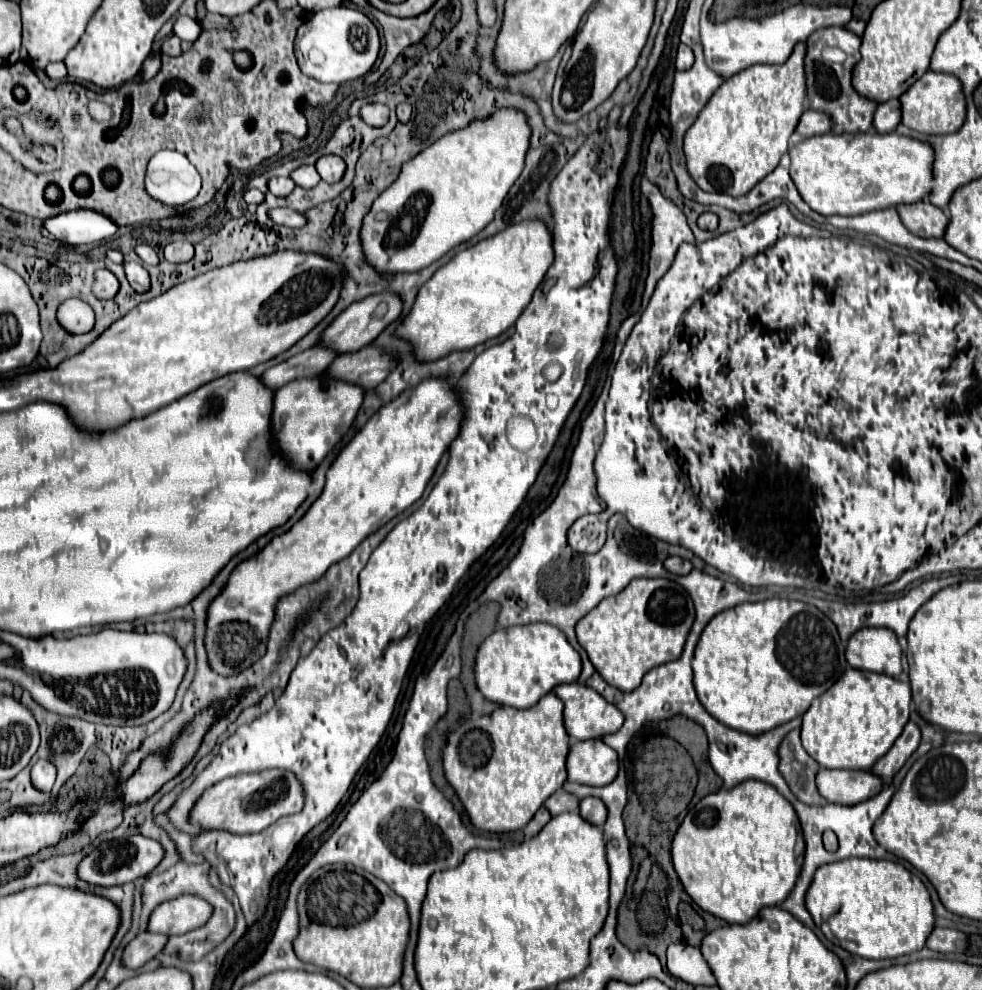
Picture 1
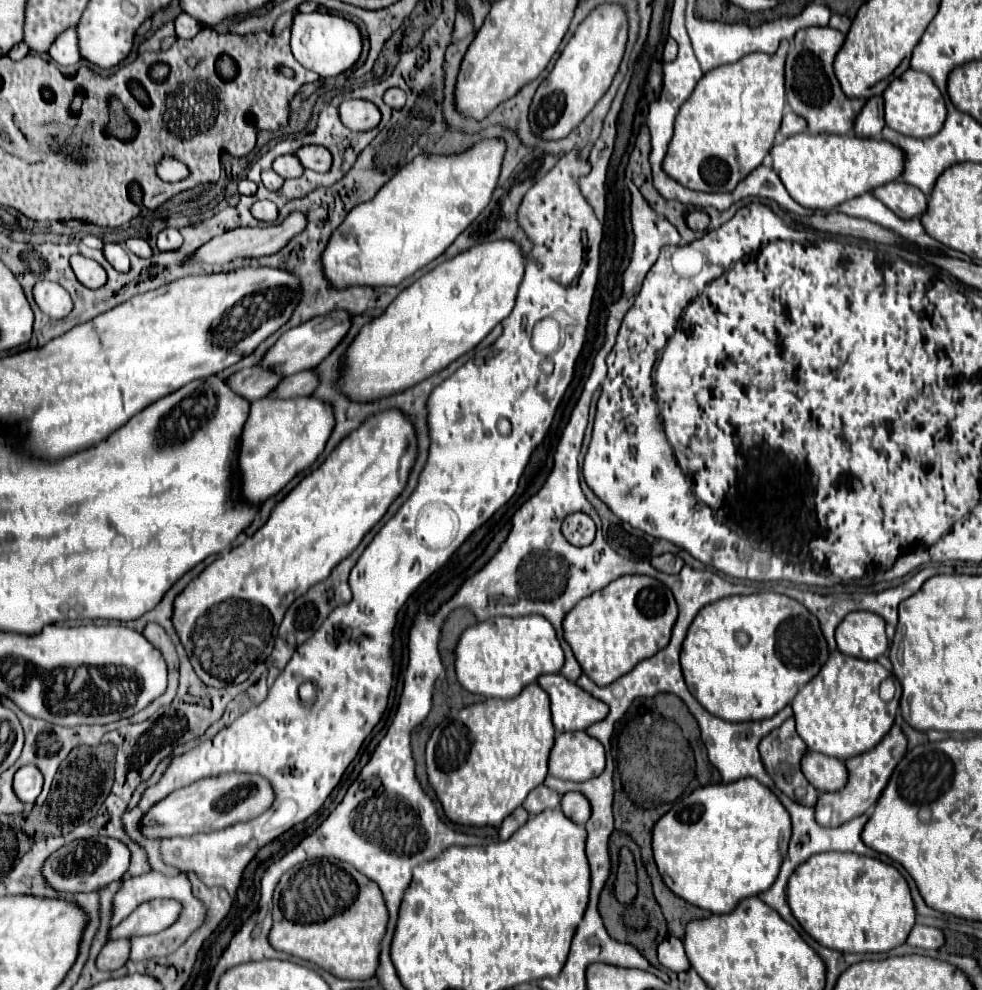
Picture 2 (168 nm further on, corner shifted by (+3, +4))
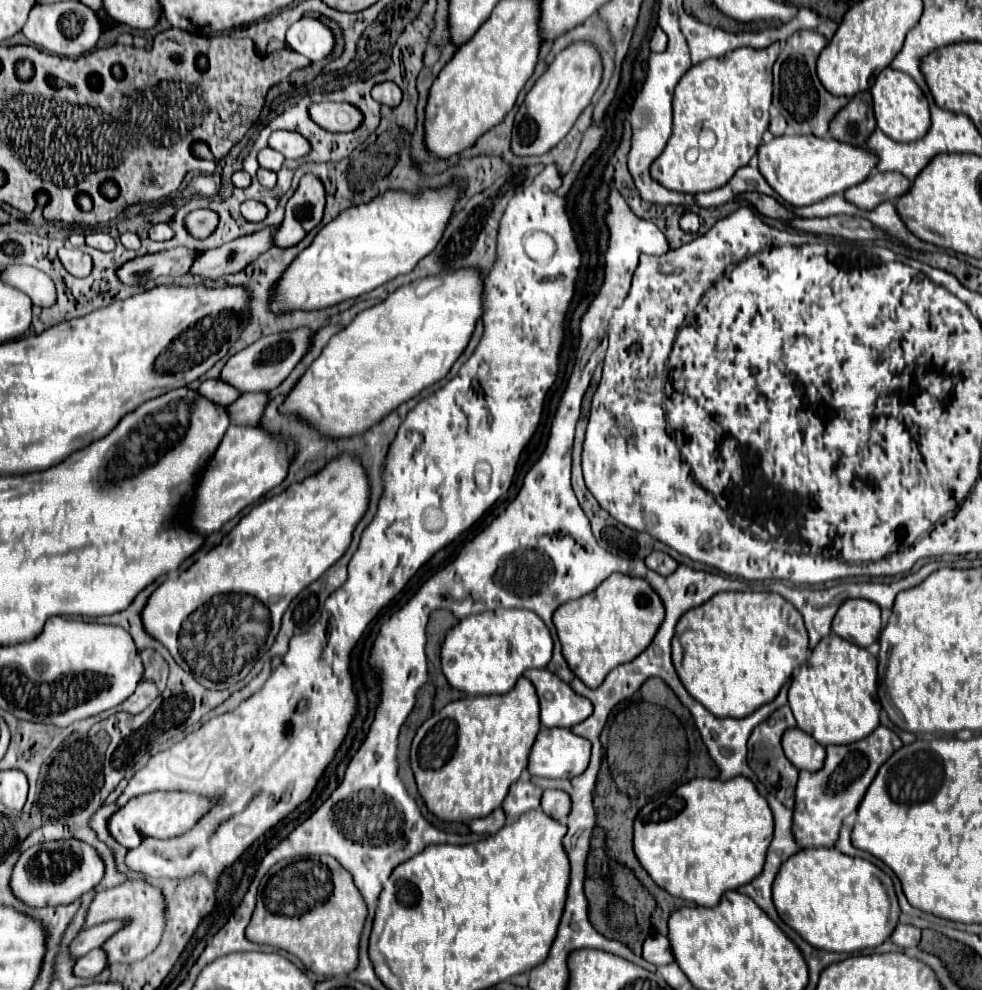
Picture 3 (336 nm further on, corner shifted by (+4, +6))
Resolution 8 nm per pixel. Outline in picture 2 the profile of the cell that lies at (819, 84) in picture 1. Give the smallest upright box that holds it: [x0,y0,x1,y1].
[785,27,865,135]

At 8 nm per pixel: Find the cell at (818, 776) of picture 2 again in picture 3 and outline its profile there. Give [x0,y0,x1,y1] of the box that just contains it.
[782,727,826,771]

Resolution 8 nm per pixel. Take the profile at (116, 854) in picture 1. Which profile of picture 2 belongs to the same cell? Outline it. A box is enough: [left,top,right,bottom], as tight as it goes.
[43,837,131,893]

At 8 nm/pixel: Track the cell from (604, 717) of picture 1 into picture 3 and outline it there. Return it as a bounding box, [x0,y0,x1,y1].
[526,669,592,727]

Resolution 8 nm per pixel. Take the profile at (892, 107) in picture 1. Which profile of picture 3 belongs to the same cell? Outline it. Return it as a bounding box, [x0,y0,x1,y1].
[830,91,876,147]

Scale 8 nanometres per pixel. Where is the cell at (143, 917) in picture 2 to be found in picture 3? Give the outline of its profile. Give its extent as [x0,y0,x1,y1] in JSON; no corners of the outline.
[70,921,124,959]

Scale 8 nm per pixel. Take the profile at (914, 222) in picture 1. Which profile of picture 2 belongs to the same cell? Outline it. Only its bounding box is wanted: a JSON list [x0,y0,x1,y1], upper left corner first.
[873,179,927,219]

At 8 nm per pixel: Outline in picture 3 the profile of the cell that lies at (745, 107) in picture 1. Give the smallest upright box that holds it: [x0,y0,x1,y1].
[650,43,778,193]

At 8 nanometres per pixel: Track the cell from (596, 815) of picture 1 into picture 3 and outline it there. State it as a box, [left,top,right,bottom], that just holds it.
[540,789,570,821]

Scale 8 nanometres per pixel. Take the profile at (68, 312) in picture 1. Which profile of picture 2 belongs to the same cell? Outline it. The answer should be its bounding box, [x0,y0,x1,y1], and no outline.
[33,281,73,319]

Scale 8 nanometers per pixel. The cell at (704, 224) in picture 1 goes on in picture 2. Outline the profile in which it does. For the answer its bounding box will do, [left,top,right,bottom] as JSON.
[687,211,709,231]

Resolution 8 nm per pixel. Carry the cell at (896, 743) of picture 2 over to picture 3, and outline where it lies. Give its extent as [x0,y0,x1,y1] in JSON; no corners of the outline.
[792,727,902,847]

